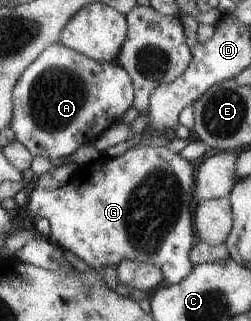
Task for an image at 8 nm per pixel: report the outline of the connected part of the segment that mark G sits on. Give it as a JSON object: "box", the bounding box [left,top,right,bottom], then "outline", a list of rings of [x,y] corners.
{"box":[26,145,194,284],"outline":[[[141,145],[137,148],[128,148],[128,150],[121,156],[117,157],[107,157],[101,155],[98,159],[89,162],[85,165],[79,165],[75,170],[74,174],[69,178],[69,180],[53,190],[42,189],[41,187],[28,187],[26,203],[27,210],[33,218],[45,218],[50,224],[50,231],[47,237],[62,246],[64,250],[72,252],[77,256],[77,258],[83,260],[89,268],[94,271],[96,269],[103,270],[104,267],[116,266],[118,262],[121,262],[124,258],[132,259],[142,259],[143,262],[150,264],[151,266],[156,266],[161,270],[162,278],[167,282],[167,284],[175,284],[179,282],[182,278],[185,278],[186,274],[192,269],[191,262],[189,262],[189,251],[193,248],[193,238],[194,227],[193,227],[193,164],[181,156],[177,156],[177,153],[169,150],[165,146],[150,146]]]}

